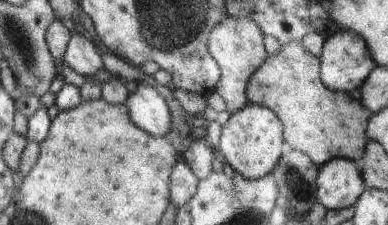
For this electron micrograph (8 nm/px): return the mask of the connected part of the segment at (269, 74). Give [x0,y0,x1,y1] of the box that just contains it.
[246,41,372,167]

